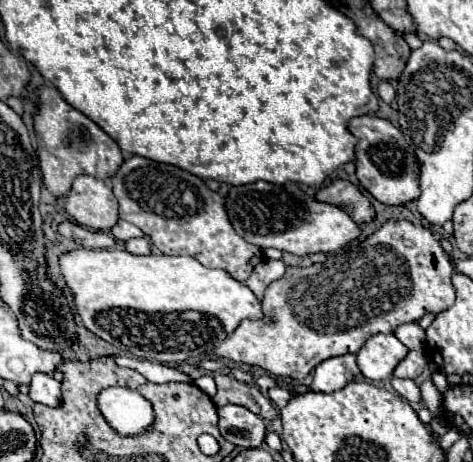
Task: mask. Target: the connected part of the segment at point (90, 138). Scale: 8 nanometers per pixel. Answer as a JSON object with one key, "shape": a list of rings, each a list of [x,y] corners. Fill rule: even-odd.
{"shape":[[[39,86],[39,102],[37,102],[37,112],[33,116],[33,128],[37,138],[41,140],[41,148],[45,150],[45,154],[41,154],[41,170],[43,170],[43,184],[45,188],[53,194],[53,196],[67,196],[71,190],[73,180],[79,174],[89,174],[95,178],[113,178],[113,174],[117,174],[119,166],[123,164],[123,156],[121,150],[117,146],[117,142],[105,132],[101,130],[89,116],[85,116],[83,112],[75,110],[71,104],[65,102],[65,98],[53,88],[53,86]]]}

